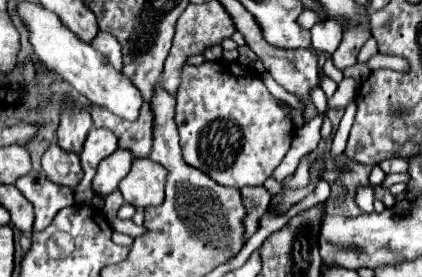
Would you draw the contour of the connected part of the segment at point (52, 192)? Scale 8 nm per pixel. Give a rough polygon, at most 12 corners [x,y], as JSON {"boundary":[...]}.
{"boundary":[[36,170],[16,188],[34,204],[34,230],[74,204],[70,188]]}

